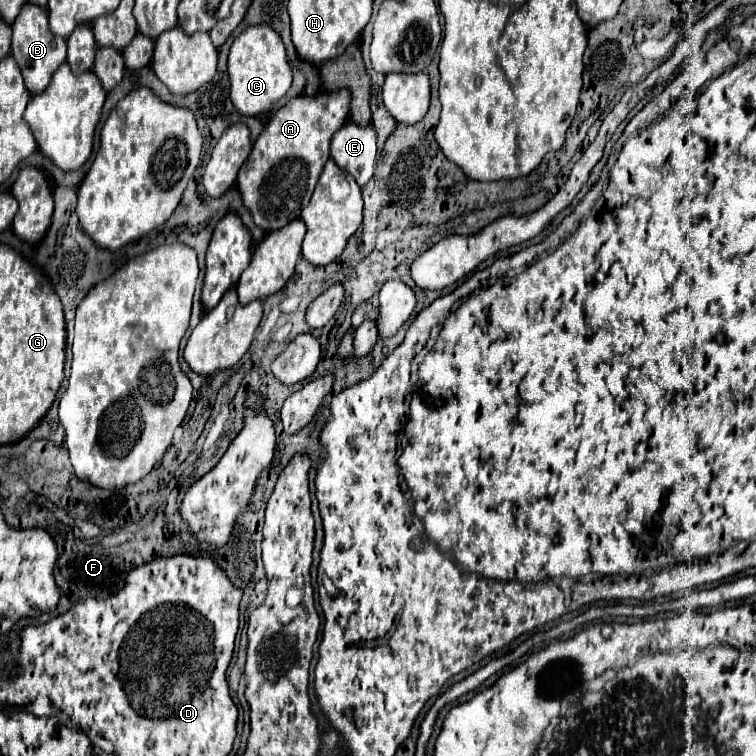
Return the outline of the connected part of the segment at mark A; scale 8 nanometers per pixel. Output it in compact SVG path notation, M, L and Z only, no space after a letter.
M346 88L330 94L322 92L322 96L300 94L272 114L254 142L246 164L242 164L238 172L238 190L258 228L272 232L286 226L290 220L300 218L302 208L308 204L318 176L330 158L330 140L334 132L346 124L348 114L350 92Z

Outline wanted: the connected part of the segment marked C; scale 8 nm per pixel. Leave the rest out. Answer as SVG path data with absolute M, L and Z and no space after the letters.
M268 24L248 26L240 36L234 38L228 56L230 76L230 100L236 110L244 116L262 116L274 102L278 102L292 84L292 70L286 58L286 46L280 34Z

